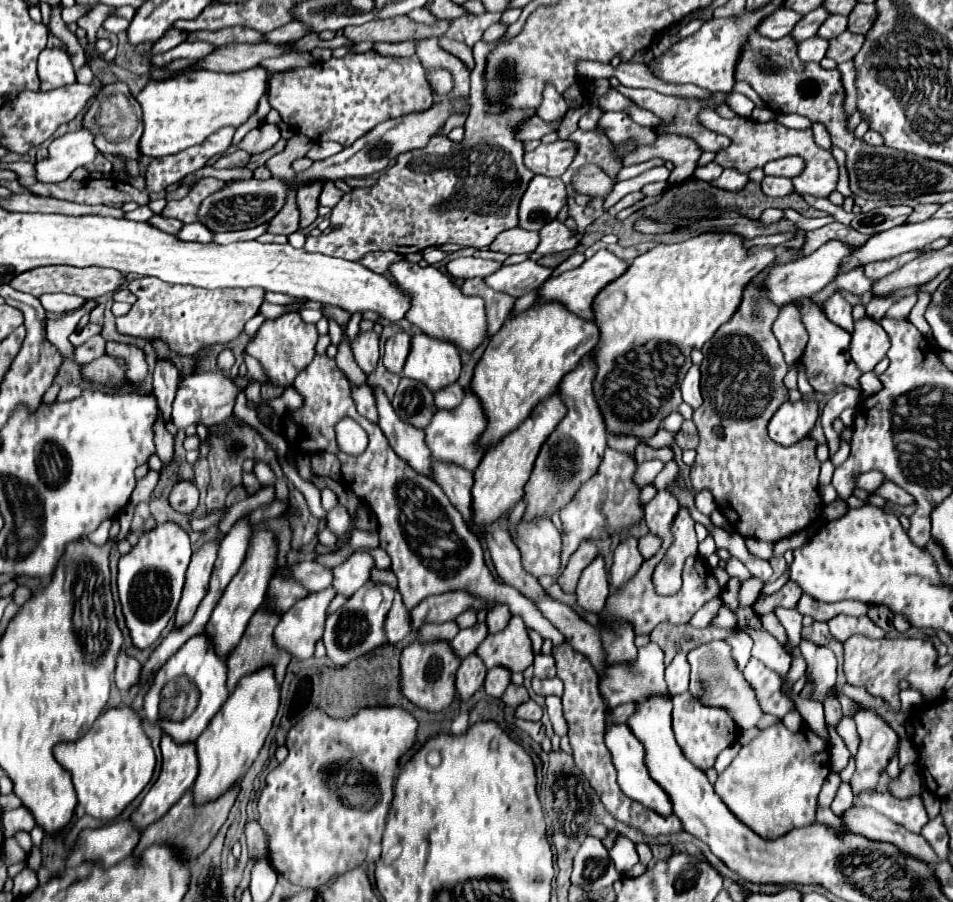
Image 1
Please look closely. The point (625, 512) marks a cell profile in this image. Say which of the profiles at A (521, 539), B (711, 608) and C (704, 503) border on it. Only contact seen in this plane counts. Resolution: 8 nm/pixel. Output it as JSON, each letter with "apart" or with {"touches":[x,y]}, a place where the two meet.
{"A":{"touches":[562,549]},"B":"apart","C":"apart"}

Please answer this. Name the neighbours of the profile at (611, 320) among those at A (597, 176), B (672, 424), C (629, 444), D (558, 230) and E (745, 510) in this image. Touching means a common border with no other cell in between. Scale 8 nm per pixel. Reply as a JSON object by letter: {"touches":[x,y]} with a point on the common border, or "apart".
{"A":"apart","B":{"touches":[666,417]},"C":{"touches":[625,435]},"D":"apart","E":{"touches":[738,305]}}

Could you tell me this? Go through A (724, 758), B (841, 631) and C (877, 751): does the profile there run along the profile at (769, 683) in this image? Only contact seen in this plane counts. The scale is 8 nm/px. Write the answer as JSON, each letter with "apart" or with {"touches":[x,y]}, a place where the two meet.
{"A":"apart","B":"apart","C":"apart"}

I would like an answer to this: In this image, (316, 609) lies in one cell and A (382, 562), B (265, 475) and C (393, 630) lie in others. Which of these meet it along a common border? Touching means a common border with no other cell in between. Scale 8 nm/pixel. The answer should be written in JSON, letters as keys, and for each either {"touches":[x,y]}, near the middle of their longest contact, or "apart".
{"A":"apart","B":"apart","C":"apart"}

